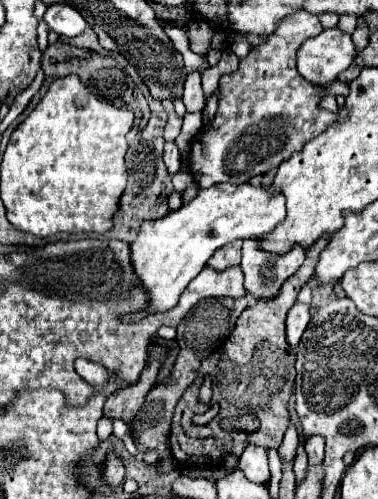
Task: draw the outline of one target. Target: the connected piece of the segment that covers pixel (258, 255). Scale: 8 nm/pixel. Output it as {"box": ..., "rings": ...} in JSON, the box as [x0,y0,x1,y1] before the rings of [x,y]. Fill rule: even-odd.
{"box":[240,238,304,298],"rings":[[[258,238],[244,240],[240,268],[246,278],[244,286],[248,294],[254,298],[276,296],[282,282],[302,266],[304,252],[304,248],[292,248],[292,252],[286,252],[284,256],[272,256],[272,252],[260,248]]]}

